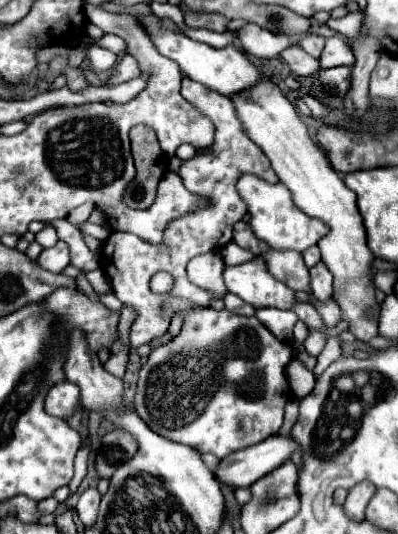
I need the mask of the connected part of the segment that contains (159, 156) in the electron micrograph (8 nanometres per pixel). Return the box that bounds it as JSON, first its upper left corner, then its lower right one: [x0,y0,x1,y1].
[124,126,170,210]

